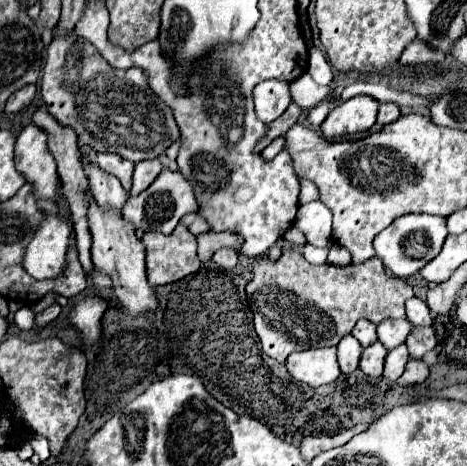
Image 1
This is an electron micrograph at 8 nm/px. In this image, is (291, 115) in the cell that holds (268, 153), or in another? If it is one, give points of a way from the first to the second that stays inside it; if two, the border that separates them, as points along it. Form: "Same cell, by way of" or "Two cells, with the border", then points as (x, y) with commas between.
Two cells, with the border (261, 153), (262, 149), (264, 147), (267, 147), (275, 138), (285, 137)

